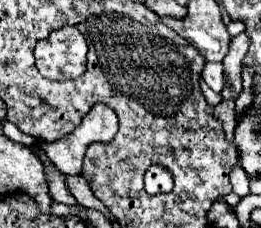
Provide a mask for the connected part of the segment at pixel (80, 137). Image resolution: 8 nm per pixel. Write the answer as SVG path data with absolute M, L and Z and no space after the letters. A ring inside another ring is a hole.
M102 103L94 105L90 109L90 113L82 119L82 123L68 135L64 135L62 139L54 141L54 143L42 143L44 153L48 155L48 159L56 165L56 169L64 175L80 175L82 171L82 159L86 155L86 149L90 143L108 143L110 139L114 139L118 131L118 117L114 115L114 111Z

